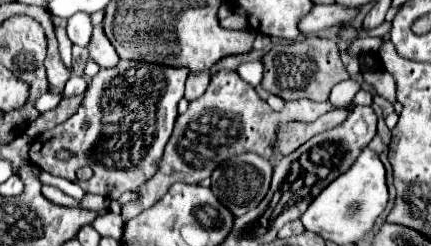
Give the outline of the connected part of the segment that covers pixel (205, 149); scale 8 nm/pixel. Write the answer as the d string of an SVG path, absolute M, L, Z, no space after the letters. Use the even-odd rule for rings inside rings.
M221 70L211 78L211 84L207 86L205 94L193 102L189 102L189 110L181 116L177 116L175 130L165 146L165 154L161 158L159 170L155 176L147 180L147 184L139 186L135 190L137 198L131 200L121 208L123 220L135 218L139 212L153 206L173 182L185 182L185 184L199 184L203 178L209 178L211 172L229 156L255 152L265 156L275 128L281 122L289 120L317 120L321 114L335 110L331 102L311 102L311 100L297 100L297 102L285 102L285 108L281 112L275 112L269 108L265 100L259 98L253 86L249 86L237 72Z

